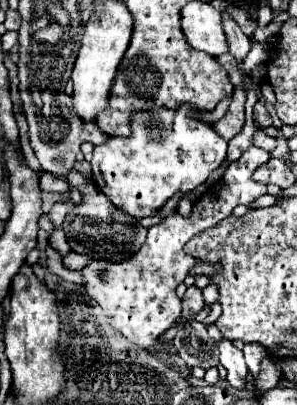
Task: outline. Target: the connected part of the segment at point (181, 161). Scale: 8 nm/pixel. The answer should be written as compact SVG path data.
M186 103L178 109L156 109L154 117L158 117L158 125L162 125L162 133L158 133L158 137L150 137L150 133L146 133L146 121L150 121L146 111L132 113L130 137L108 137L103 144L94 147L92 181L128 215L154 215L154 211L160 209L172 195L192 191L204 183L208 175L226 159L228 143L214 131L210 121L196 119L196 115L202 113L204 111L198 111L198 107Z

